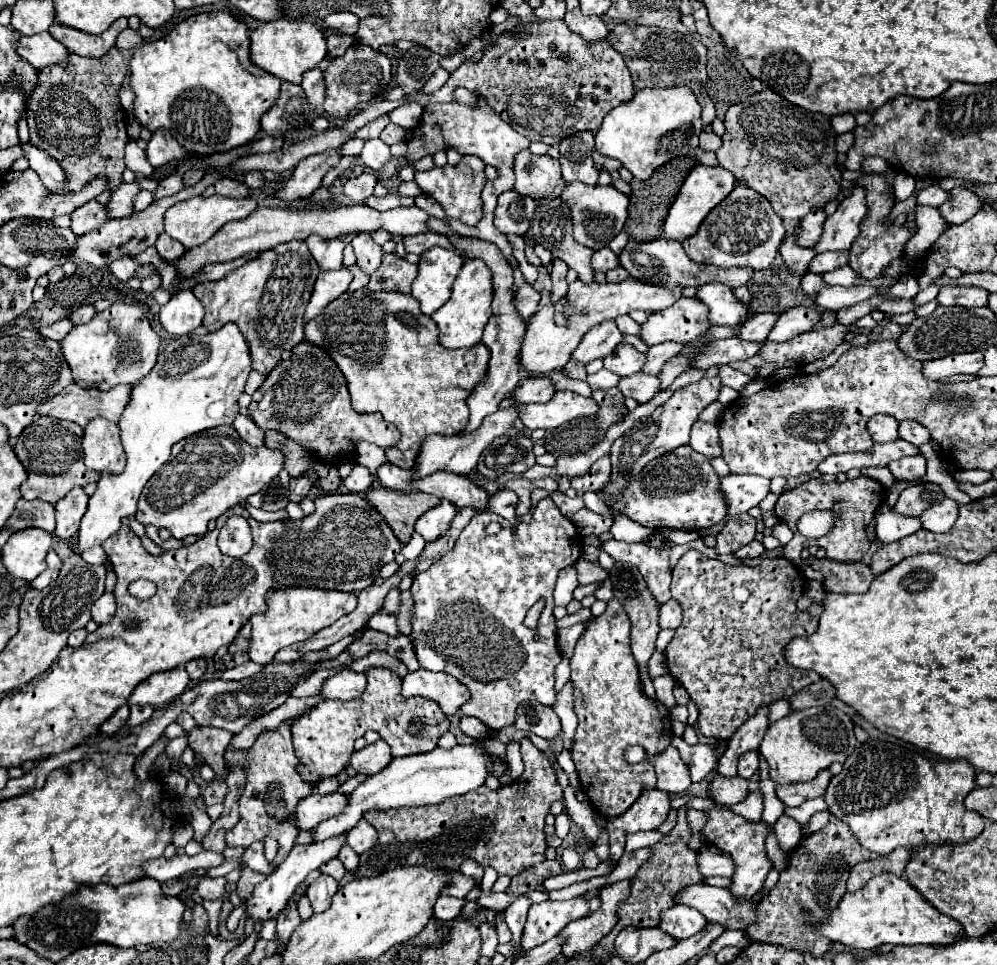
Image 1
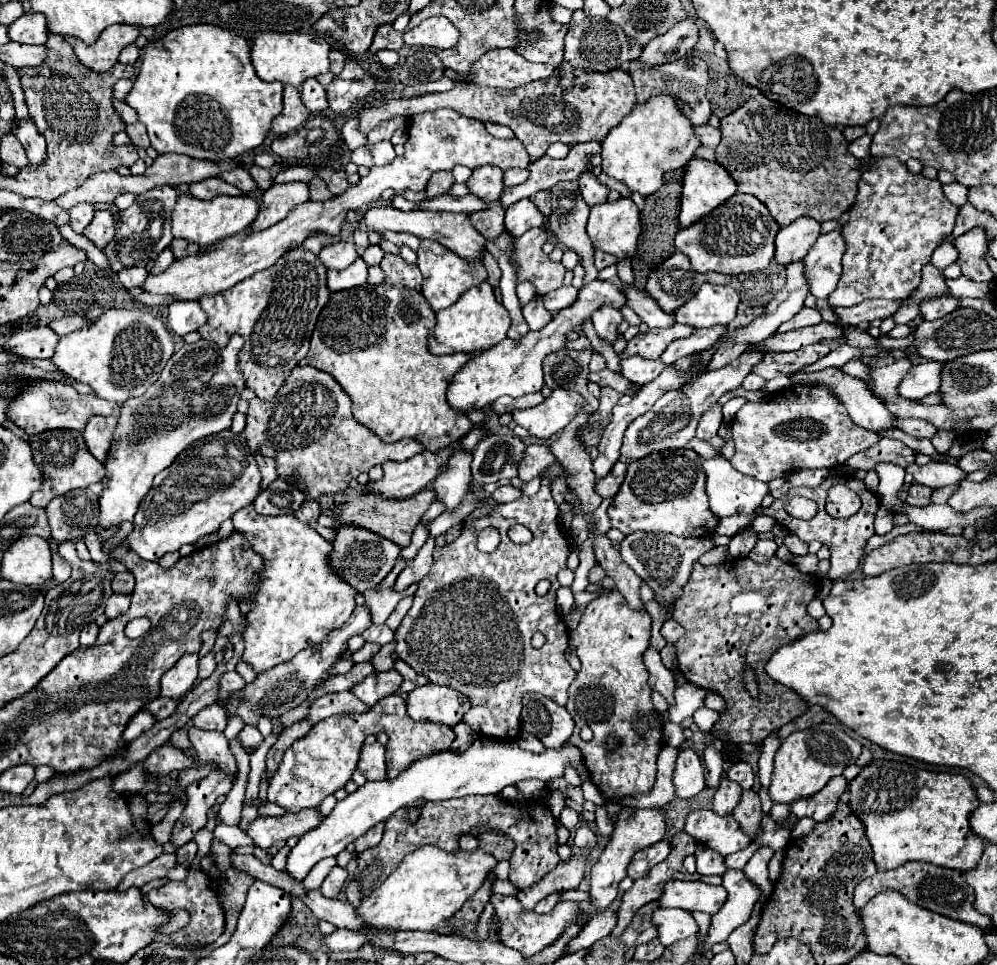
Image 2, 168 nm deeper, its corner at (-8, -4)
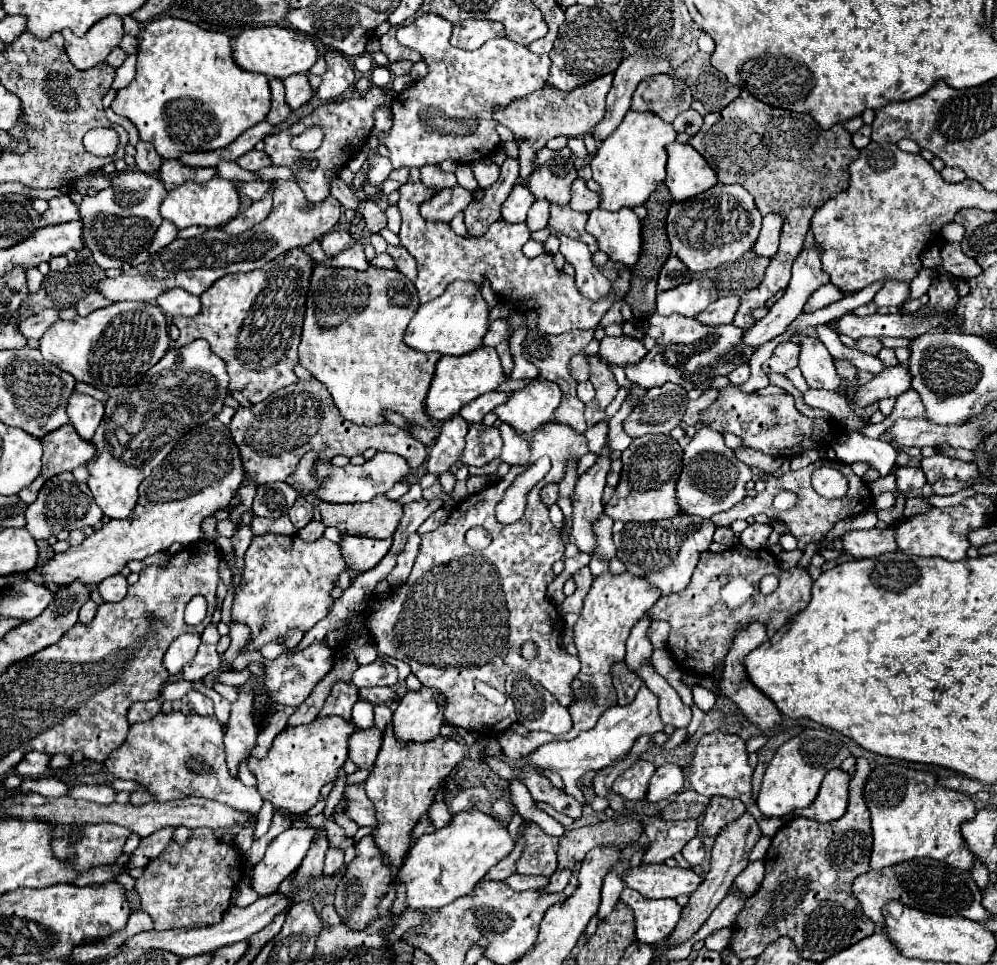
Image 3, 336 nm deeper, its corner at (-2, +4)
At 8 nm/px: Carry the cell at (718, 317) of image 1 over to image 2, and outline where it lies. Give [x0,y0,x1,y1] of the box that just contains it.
[675,283,739,327]

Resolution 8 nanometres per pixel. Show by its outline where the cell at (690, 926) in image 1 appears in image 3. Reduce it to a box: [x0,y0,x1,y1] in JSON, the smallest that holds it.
[621,887,681,945]

